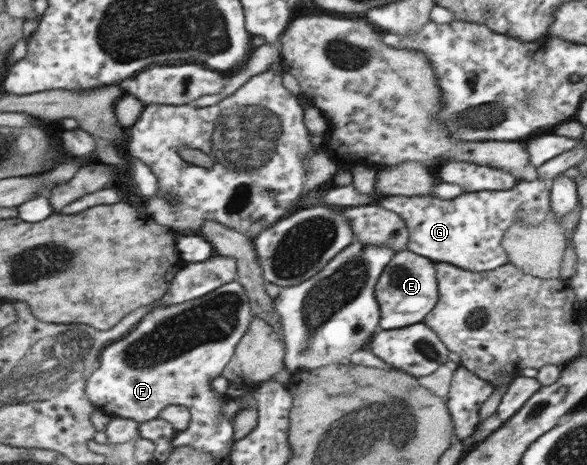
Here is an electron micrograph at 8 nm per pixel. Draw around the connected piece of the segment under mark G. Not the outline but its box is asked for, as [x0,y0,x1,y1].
[377,179,550,271]

